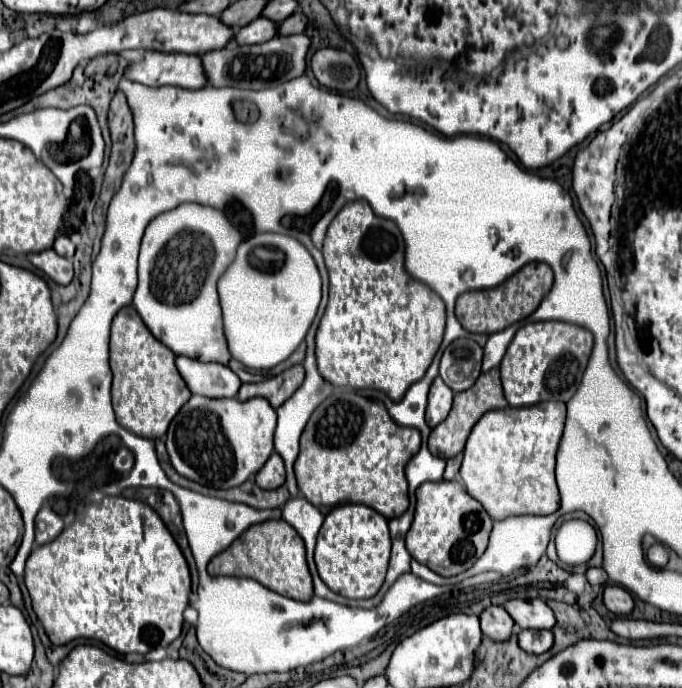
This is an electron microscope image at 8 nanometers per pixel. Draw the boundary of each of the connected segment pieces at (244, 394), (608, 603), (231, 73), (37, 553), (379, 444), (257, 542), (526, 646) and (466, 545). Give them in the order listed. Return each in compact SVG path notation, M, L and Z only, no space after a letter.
M295 365L287 371L283 371L277 377L265 379L261 383L243 383L239 389L239 401L247 401L253 397L265 397L273 409L277 409L283 401L287 401L297 387L303 383L305 379L305 369L303 365Z
M607 585L605 587L603 603L615 615L629 615L633 611L633 605L635 605L629 591L625 591L623 587L617 587L617 585Z
M291 35L291 37L275 37L267 43L259 45L235 45L231 41L227 47L209 51L201 57L209 85L213 87L239 87L239 89L269 89L277 87L285 81L305 75L307 67L307 51L311 47L311 39L307 35Z
M105 497L101 503L93 503L89 507L85 507L85 513L77 515L77 519L63 529L63 533L47 543L37 547L29 559L27 559L27 567L25 567L25 585L29 589L31 601L33 601L33 611L37 613L39 621L45 627L47 637L51 639L53 645L65 645L73 639L95 639L105 643L107 647L111 647L117 653L141 653L145 655L147 651L155 649L155 647L169 647L183 629L183 611L189 605L189 595L191 595L191 573L187 567L187 561L179 549L179 545L175 543L173 535L169 533L169 529L165 527L165 523L161 521L161 517L145 503L141 501L133 501L133 499L125 499L125 497Z
M335 391L327 401L315 409L311 421L307 423L301 435L301 451L295 461L295 475L299 491L319 509L329 509L343 503L361 503L371 509L377 509L383 517L393 519L399 517L409 507L407 495L407 479L405 479L405 465L409 459L419 451L421 435L417 429L399 427L387 413L381 401L373 401L361 397L357 393Z
M283 519L265 521L249 527L239 539L231 543L229 549L215 555L207 567L209 575L233 575L233 577L249 577L265 585L267 589L293 597L295 601L309 601L313 597L313 581L305 561L305 545L299 533L287 525Z
M523 629L519 633L519 647L527 653L535 653L541 655L545 651L549 651L553 647L553 633L551 631L531 631L531 629Z
M457 481L423 483L417 489L417 509L413 525L407 533L407 551L413 559L427 565L443 577L453 577L469 567L485 553L493 521L483 505L475 501Z

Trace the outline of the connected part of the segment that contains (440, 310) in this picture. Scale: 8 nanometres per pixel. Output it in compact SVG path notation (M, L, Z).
M359 199L359 201L353 201L353 203L347 203L339 213L337 217L331 221L329 229L327 229L327 237L325 237L325 245L323 245L323 257L325 257L325 265L327 265L327 271L329 271L329 303L327 303L327 309L325 309L325 315L319 323L319 329L317 329L317 365L319 365L319 373L335 387L343 387L343 385L349 385L353 389L379 389L383 393L387 393L393 401L399 401L405 391L417 383L419 379L423 379L425 371L429 369L439 345L441 345L441 339L443 339L443 331L445 331L445 303L437 297L437 293L433 293L427 285L419 283L417 279L413 279L407 271L405 271L405 265L403 265L403 257L405 257L405 243L403 243L403 237L401 237L401 231L397 229L397 225L389 219L383 219L383 217L377 217L373 213L373 209L369 207L367 201Z

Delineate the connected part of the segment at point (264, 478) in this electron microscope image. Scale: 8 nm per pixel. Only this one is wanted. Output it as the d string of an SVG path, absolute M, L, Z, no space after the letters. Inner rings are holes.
M273 453L267 463L263 465L263 469L257 473L255 477L257 485L263 489L277 489L285 483L285 467L283 467L283 459Z

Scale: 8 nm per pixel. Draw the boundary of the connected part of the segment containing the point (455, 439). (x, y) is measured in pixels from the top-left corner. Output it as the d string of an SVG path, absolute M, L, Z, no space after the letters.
M491 369L487 373L481 373L479 379L475 381L475 385L463 393L457 393L455 395L455 401L453 401L453 407L451 407L451 413L447 415L447 419L443 423L439 423L431 435L429 435L429 449L431 453L435 453L437 457L443 457L443 459L451 459L455 457L457 453L463 451L465 447L465 441L473 429L473 425L481 419L481 415L485 415L487 411L491 409L499 409L499 407L507 407L507 399L503 397L503 389L501 389L501 379L499 379L499 369Z

